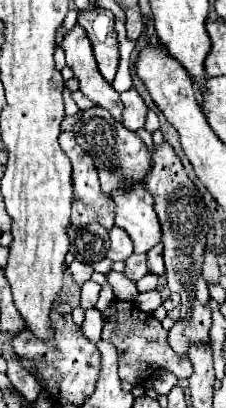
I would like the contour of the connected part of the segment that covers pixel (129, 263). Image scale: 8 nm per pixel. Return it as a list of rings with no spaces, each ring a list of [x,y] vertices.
[[[132,254],[128,260],[126,260],[126,270],[124,274],[130,278],[130,280],[140,280],[148,268],[146,268],[146,254]]]

